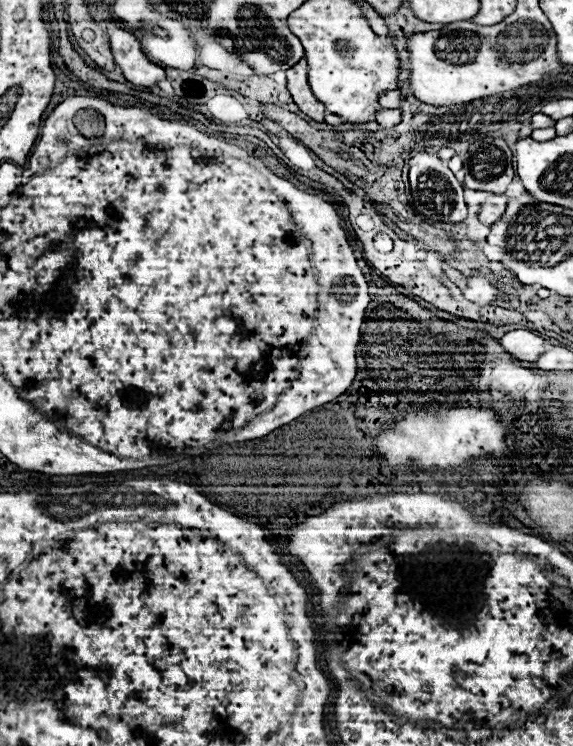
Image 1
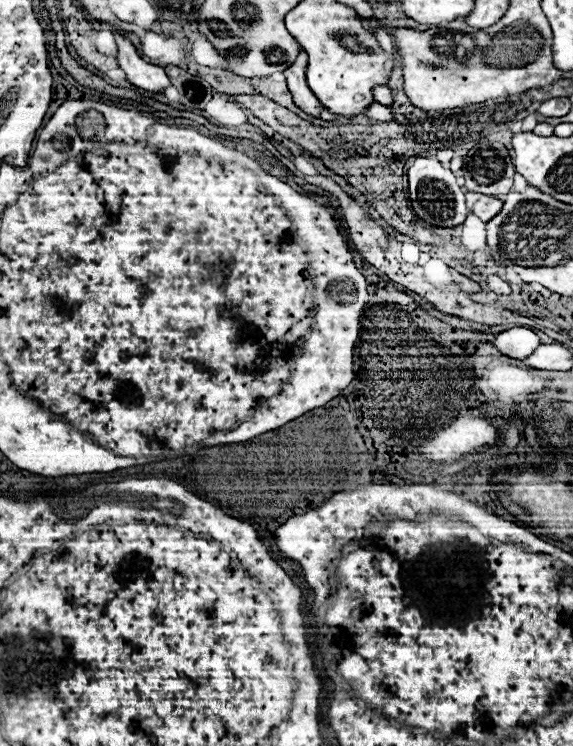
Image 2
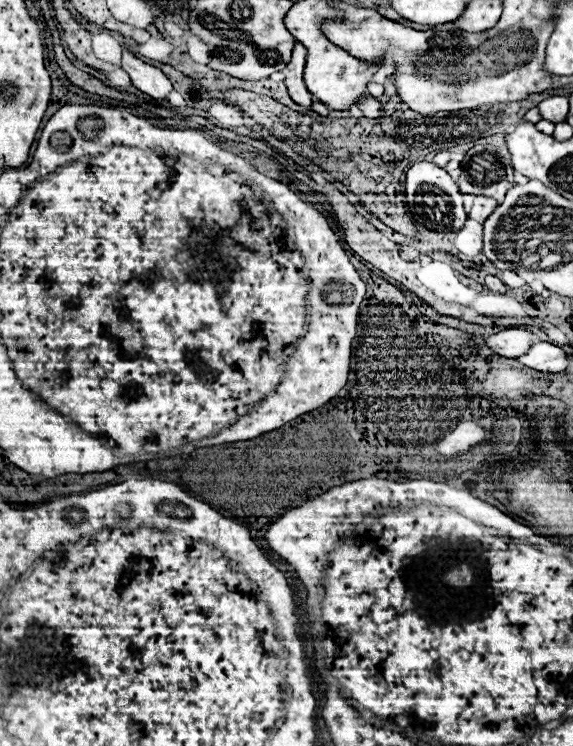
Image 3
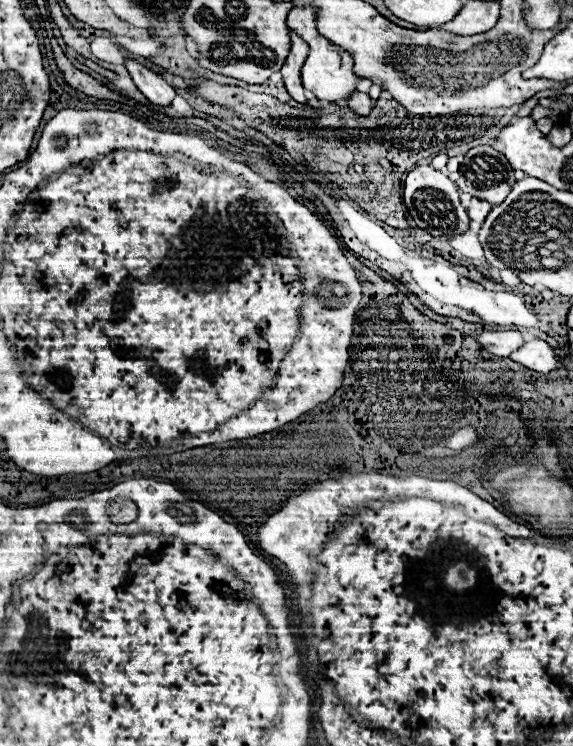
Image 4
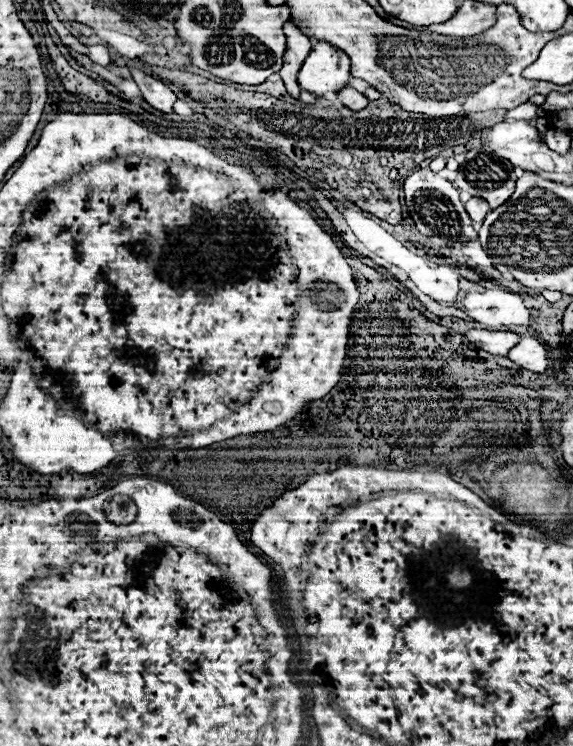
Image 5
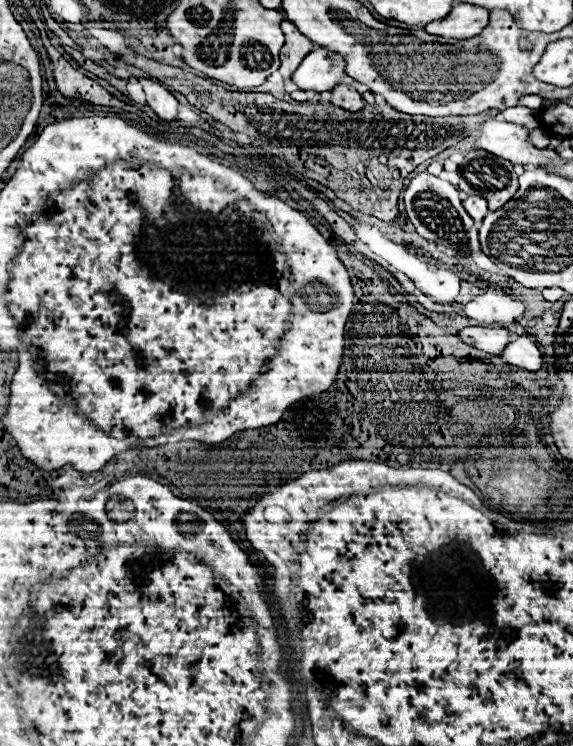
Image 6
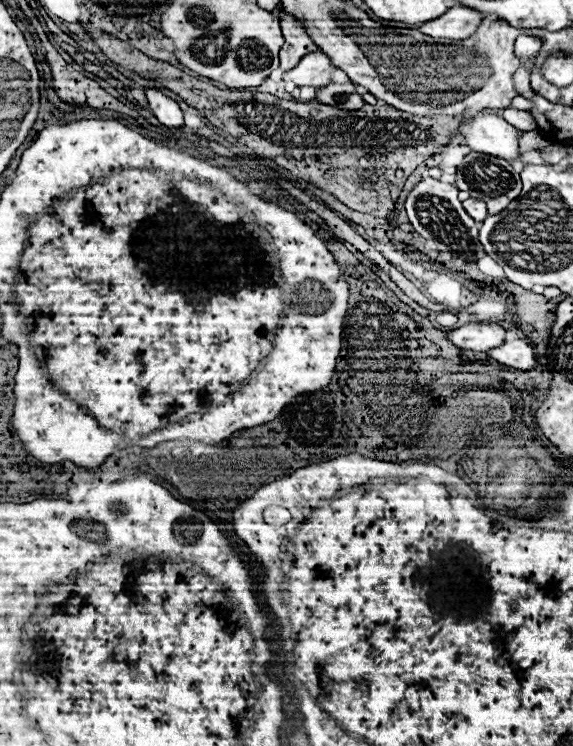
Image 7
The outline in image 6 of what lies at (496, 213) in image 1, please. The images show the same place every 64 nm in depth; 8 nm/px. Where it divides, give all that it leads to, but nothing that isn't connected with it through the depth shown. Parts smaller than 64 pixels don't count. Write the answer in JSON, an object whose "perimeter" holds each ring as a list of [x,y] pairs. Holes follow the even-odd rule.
{"perimeter":[[[470,196],[468,200],[464,200],[464,208],[466,208],[466,212],[468,212],[476,222],[482,222],[482,218],[484,218],[486,212],[488,212],[486,200],[484,200],[484,198],[476,198],[476,196]]]}

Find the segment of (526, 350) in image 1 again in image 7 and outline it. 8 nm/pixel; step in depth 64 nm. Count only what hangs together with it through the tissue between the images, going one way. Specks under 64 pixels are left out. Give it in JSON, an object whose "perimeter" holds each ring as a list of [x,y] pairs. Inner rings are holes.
{"perimeter":[[[468,322],[460,328],[454,328],[446,332],[446,338],[462,350],[474,350],[474,352],[486,352],[488,348],[494,348],[496,344],[504,342],[506,330],[492,322]]]}

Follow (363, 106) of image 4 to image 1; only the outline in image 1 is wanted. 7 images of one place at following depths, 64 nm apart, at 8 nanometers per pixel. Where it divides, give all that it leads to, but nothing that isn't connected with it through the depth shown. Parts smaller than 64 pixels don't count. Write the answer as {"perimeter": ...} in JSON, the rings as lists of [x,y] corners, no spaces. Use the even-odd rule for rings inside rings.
{"perimeter":[[[380,108],[376,112],[376,122],[384,128],[392,128],[392,124],[398,124],[400,120],[400,110],[392,110],[392,108]]]}

